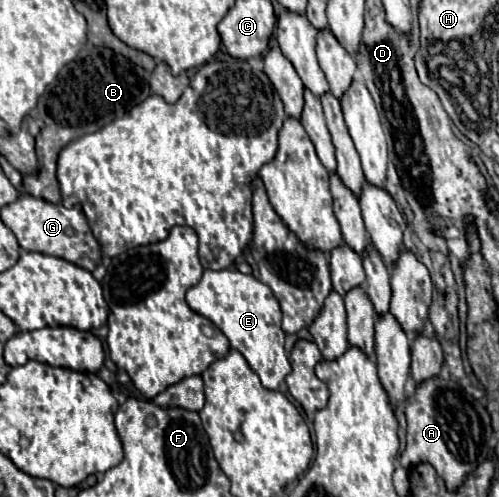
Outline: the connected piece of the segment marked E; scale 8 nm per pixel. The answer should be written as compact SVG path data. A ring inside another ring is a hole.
M207 269L203 279L187 291L187 305L195 313L213 321L227 335L231 347L247 359L267 389L279 389L291 371L291 363L283 347L285 333L281 329L281 309L267 285L253 275L243 275L237 269Z

